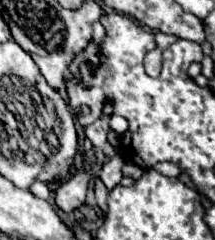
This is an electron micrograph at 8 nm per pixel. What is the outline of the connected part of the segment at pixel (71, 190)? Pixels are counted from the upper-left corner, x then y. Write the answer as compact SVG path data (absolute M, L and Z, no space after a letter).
M81 170L75 176L71 176L67 182L63 182L57 188L55 194L55 204L63 210L63 212L73 212L75 208L79 208L85 202L85 194L87 194L87 186L91 182L93 174Z

